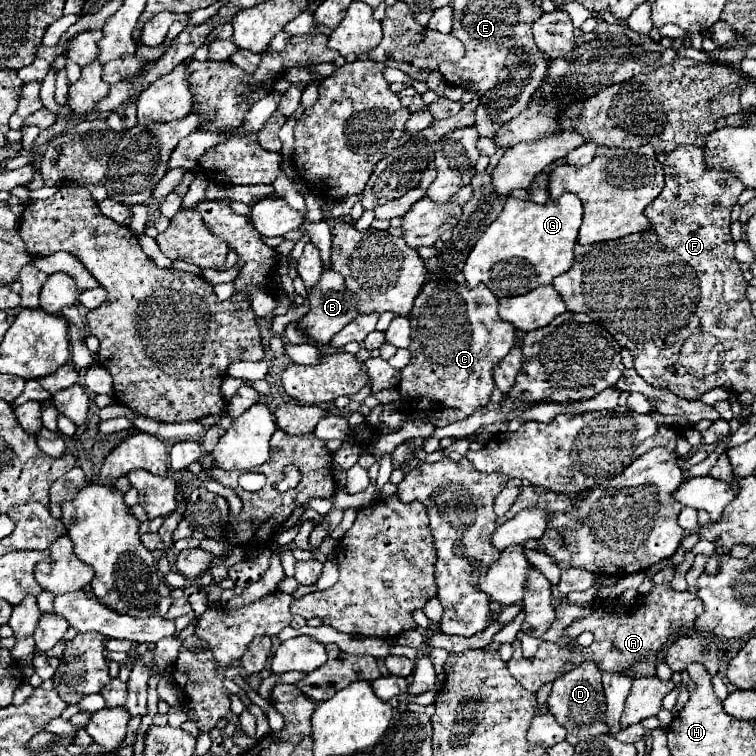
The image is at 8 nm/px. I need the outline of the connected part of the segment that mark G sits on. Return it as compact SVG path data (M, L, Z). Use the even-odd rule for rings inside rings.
M564 194L546 204L508 198L500 216L482 232L470 250L464 276L468 288L486 284L494 296L520 296L536 286L550 284L558 274L566 272L574 262L574 244L582 222L582 202L576 194Z

